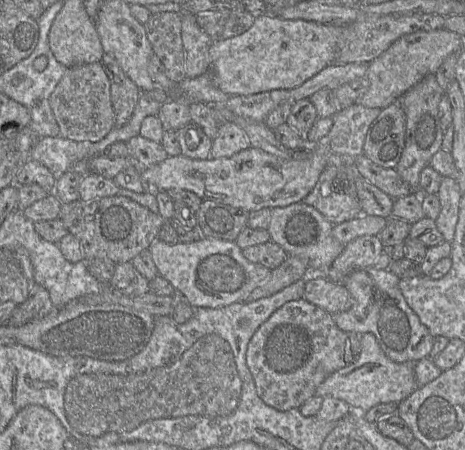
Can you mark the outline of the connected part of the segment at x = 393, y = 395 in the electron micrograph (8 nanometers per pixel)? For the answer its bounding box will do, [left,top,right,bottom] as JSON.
[315,333,419,413]

